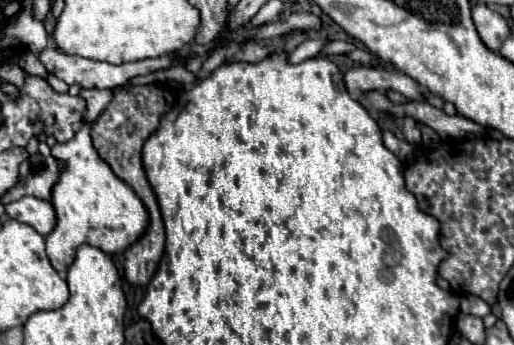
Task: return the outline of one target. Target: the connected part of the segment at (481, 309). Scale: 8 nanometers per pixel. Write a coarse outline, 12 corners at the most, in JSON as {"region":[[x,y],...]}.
{"region":[[467,295],[461,311],[485,317],[491,307],[483,299]]}

